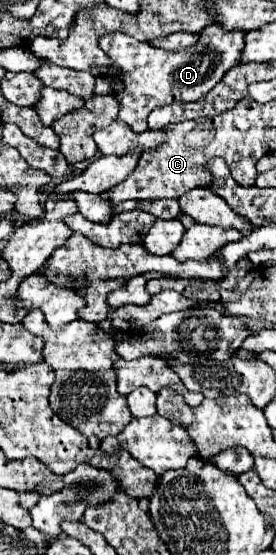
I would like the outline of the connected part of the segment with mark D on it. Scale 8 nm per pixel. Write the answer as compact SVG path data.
M208 25L200 31L196 45L180 51L166 51L124 33L108 33L100 39L100 47L112 59L112 67L106 79L112 85L112 93L120 99L118 119L124 121L134 133L146 131L148 115L162 105L176 101L198 101L224 77L228 69L240 63L244 49L244 31L226 31L218 25Z

